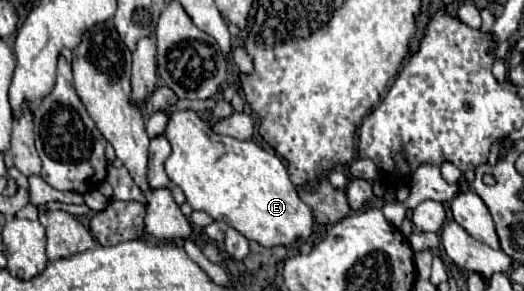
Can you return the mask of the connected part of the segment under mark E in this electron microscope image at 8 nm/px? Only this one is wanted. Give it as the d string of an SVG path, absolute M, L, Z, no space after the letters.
M176 111L166 125L166 139L172 145L172 153L166 159L166 173L172 183L176 183L190 203L192 209L206 211L212 219L224 221L242 233L246 239L258 241L262 247L294 245L298 239L308 239L314 227L312 209L298 197L284 163L270 151L264 151L254 141L240 141L232 137L216 135L210 129L210 121L200 117L196 111Z

